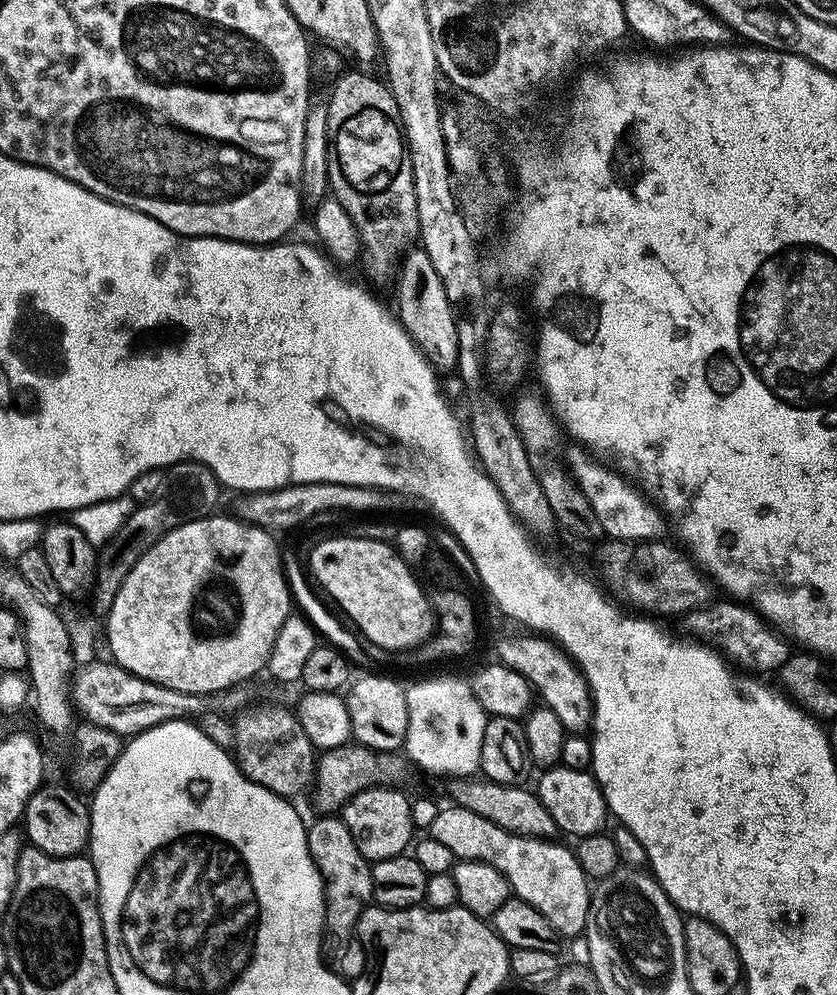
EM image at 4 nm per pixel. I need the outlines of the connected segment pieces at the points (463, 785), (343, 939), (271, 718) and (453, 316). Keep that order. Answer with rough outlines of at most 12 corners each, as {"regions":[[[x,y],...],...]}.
{"regions":[[[476,774],[449,782],[453,805],[502,830],[552,838],[558,829],[531,787]],[[346,822],[307,825],[324,880],[322,955],[355,978],[360,916],[373,903],[372,864]],[[295,711],[234,720],[240,771],[274,794],[313,787],[317,749]],[[423,246],[403,253],[394,311],[433,365],[459,358],[458,316]]]}

